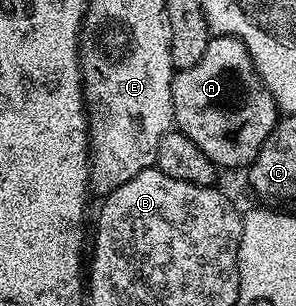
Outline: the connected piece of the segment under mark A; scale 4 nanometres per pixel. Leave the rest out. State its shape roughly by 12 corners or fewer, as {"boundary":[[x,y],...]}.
{"boundary":[[244,42],[175,75],[177,131],[249,169],[280,119]]}

